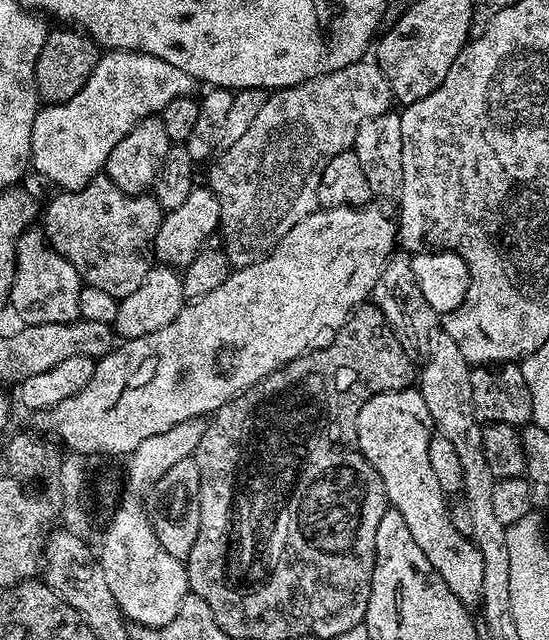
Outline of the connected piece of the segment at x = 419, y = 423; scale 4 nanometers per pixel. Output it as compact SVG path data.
M409 386L404 391L382 391L374 395L365 406L359 410L355 426L355 441L359 452L367 458L369 465L379 474L385 485L387 502L394 510L405 517L405 525L409 525L409 533L413 533L413 541L421 548L421 553L429 557L429 565L437 569L441 581L453 589L453 597L457 597L464 607L474 608L481 600L481 580L485 573L485 565L481 561L478 547L468 536L457 533L451 520L449 499L441 485L437 485L437 477L433 477L433 468L429 466L429 441L433 434L433 424L429 409L425 409L425 397L414 387Z

